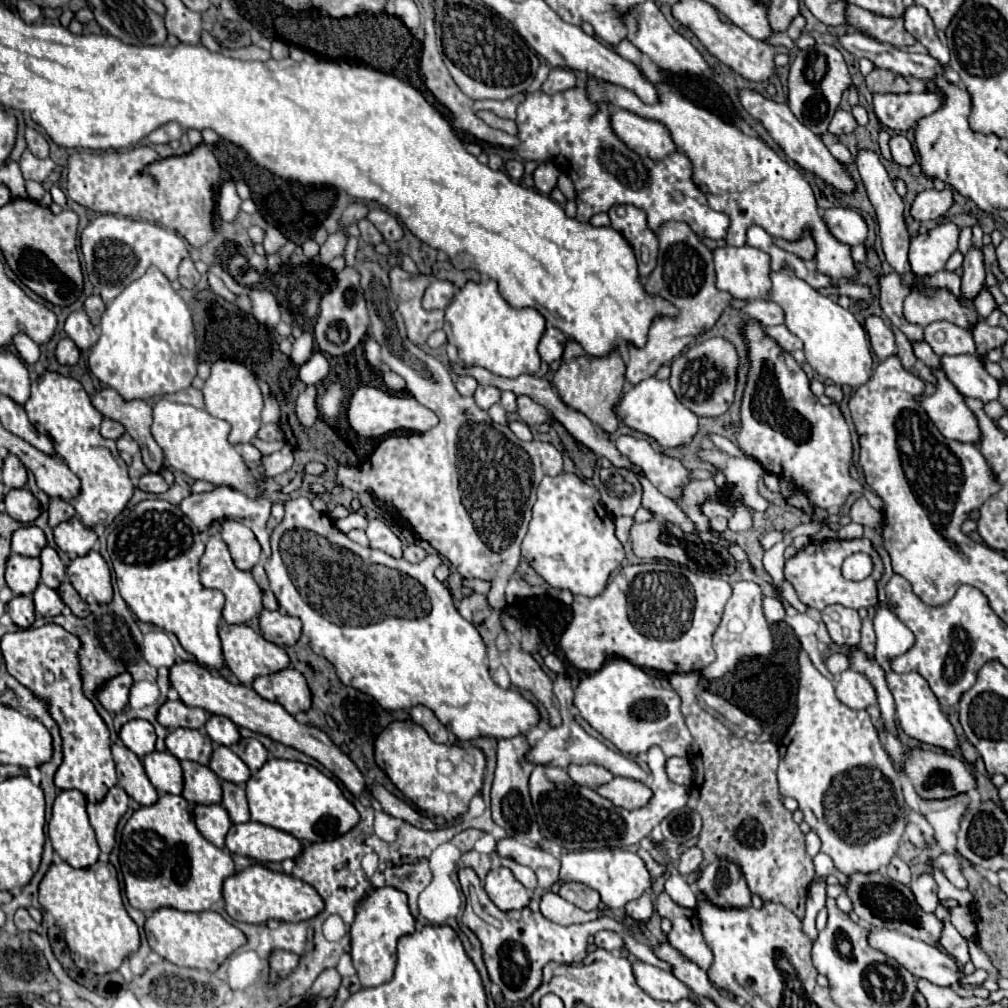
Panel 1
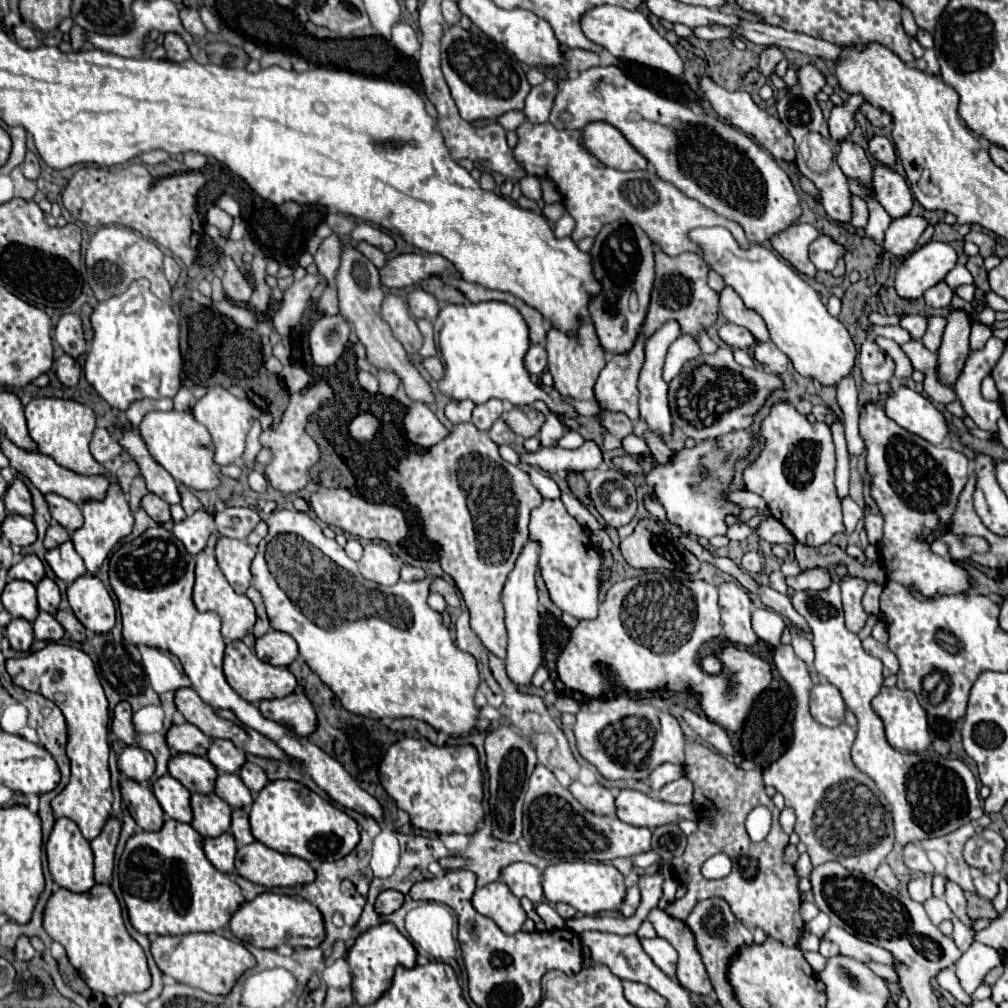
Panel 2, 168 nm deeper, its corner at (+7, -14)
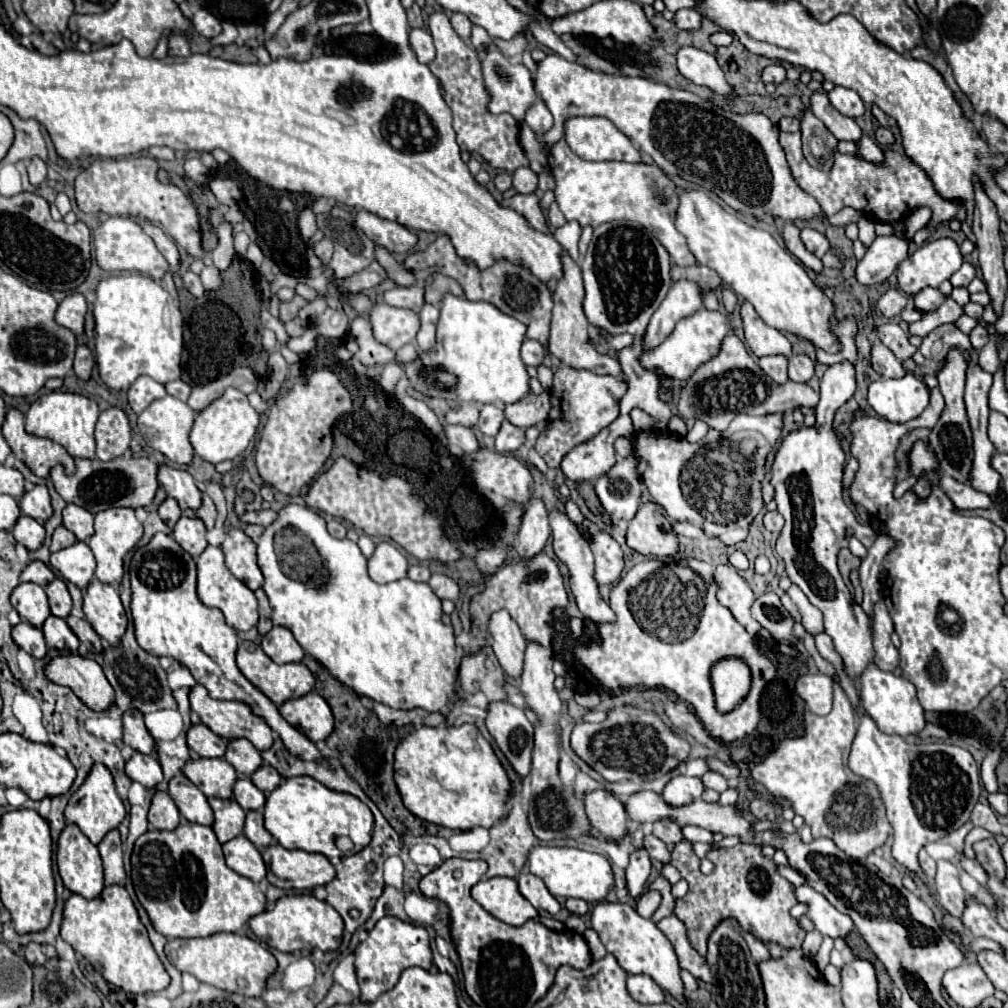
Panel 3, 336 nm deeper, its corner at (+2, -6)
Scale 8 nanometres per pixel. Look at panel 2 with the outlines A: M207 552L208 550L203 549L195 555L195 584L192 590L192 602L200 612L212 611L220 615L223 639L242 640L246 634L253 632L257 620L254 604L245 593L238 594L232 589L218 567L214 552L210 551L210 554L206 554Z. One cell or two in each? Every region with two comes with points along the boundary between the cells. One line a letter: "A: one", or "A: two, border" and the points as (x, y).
A: one

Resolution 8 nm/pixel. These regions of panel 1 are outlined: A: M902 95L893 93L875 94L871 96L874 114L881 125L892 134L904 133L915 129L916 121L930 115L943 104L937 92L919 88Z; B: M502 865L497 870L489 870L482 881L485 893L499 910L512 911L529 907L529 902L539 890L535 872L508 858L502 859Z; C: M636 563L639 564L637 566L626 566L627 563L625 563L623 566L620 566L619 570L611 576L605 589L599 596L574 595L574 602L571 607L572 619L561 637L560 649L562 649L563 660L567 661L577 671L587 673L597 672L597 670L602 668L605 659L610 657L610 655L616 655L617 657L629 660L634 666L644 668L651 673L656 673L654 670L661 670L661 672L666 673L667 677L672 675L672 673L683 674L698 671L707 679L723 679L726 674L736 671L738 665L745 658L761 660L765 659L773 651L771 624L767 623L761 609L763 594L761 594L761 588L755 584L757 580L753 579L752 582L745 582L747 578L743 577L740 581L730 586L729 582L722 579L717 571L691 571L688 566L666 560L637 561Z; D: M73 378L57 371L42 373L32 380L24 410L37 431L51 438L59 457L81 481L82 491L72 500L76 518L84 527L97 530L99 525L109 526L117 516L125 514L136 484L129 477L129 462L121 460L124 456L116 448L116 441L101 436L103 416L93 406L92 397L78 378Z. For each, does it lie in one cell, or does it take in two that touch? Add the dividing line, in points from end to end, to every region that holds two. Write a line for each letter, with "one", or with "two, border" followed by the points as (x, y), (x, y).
A: one
B: two, border (503, 867), (507, 867), (526, 887), (535, 892)
C: two, border (732, 586), (732, 593), (725, 603), (721, 619), (711, 637), (715, 659), (701, 672)
D: one

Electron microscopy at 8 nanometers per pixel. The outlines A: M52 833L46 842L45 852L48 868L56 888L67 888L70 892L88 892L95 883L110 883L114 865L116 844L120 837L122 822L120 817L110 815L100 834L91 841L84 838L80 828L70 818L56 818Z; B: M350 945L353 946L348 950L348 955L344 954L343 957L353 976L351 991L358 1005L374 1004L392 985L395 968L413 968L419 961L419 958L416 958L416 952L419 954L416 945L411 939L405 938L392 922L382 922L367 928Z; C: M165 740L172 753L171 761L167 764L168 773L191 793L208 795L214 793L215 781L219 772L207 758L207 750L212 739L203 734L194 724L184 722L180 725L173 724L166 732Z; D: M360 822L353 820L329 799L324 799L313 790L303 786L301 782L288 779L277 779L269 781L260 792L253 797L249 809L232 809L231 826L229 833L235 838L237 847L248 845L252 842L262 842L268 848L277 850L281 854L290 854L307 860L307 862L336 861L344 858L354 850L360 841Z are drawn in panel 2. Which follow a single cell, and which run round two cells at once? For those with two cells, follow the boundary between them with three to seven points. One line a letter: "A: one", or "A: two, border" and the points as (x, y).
A: two, border (90, 841), (92, 870), (95, 882)
B: one
C: two, border (172, 754), (175, 752), (186, 752), (206, 757)
D: two, border (248, 810), (249, 830), (255, 840)

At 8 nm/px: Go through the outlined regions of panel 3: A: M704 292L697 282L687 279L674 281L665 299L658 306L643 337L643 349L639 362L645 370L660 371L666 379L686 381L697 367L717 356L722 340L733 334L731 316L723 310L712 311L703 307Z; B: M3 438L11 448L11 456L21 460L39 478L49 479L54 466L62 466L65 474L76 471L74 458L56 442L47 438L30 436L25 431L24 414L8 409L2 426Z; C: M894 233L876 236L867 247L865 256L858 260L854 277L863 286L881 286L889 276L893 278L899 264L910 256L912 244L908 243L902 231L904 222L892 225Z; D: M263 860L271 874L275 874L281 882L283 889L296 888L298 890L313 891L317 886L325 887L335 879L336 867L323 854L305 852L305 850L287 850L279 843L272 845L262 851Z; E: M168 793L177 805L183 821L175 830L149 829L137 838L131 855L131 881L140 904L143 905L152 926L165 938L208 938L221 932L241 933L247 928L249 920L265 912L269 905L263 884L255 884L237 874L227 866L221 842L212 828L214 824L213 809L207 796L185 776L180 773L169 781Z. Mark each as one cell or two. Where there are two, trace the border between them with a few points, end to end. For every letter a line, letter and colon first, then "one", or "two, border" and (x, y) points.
A: two, border (702, 307), (699, 307), (693, 313), (685, 315), (657, 345), (652, 348), (644, 347)
B: one
C: one
D: one
E: two, border (183, 820), (197, 823), (211, 826)

